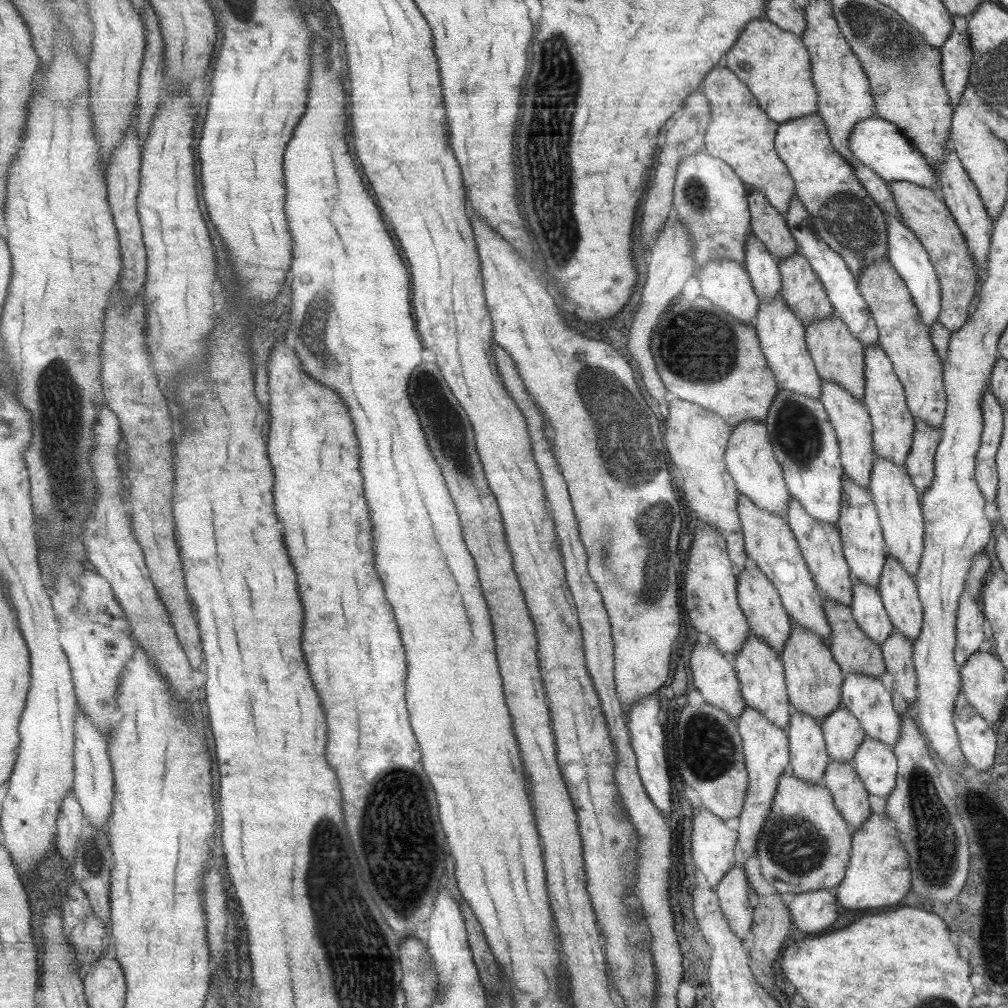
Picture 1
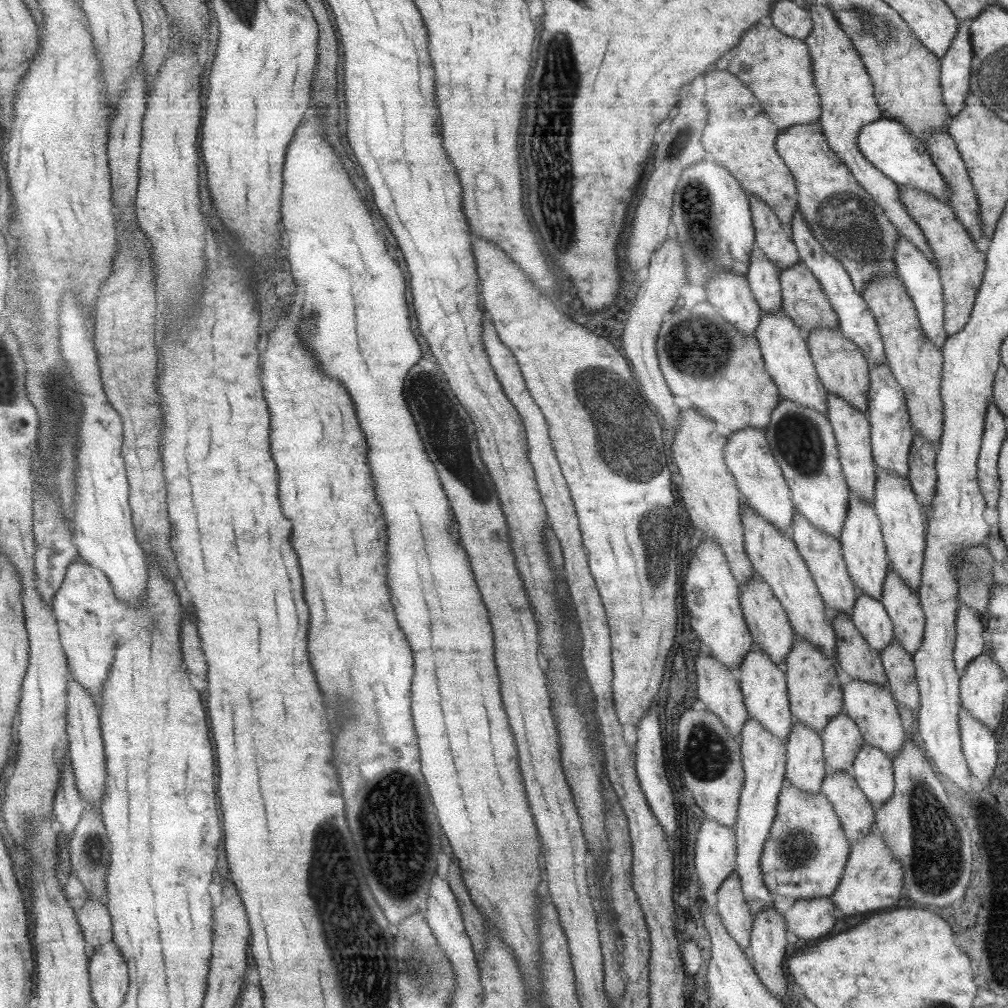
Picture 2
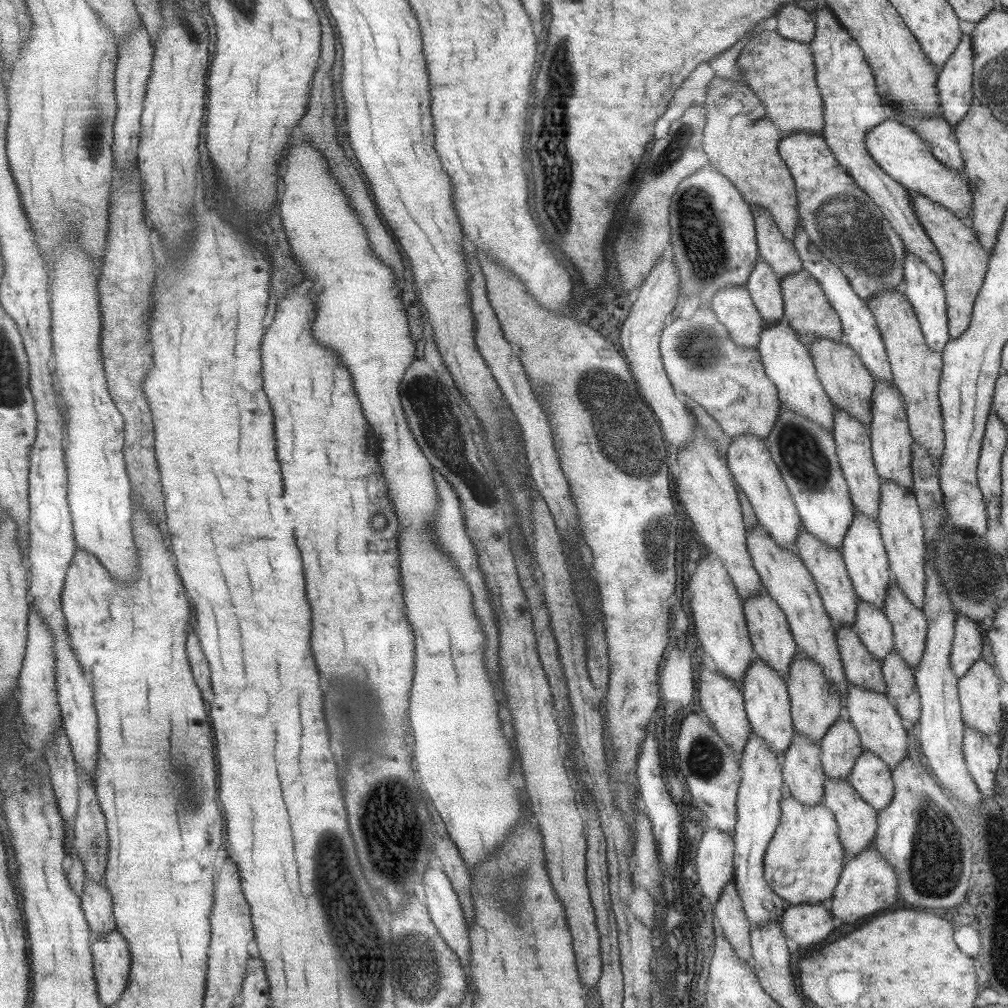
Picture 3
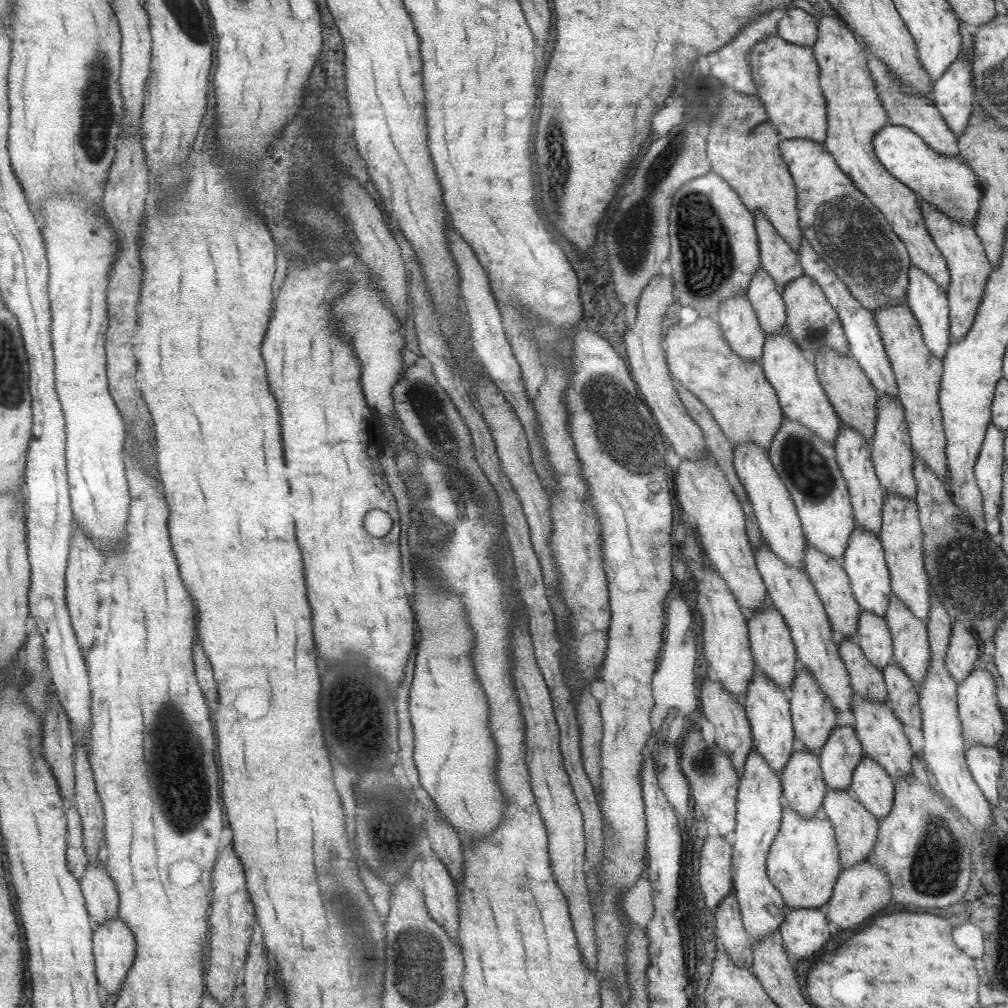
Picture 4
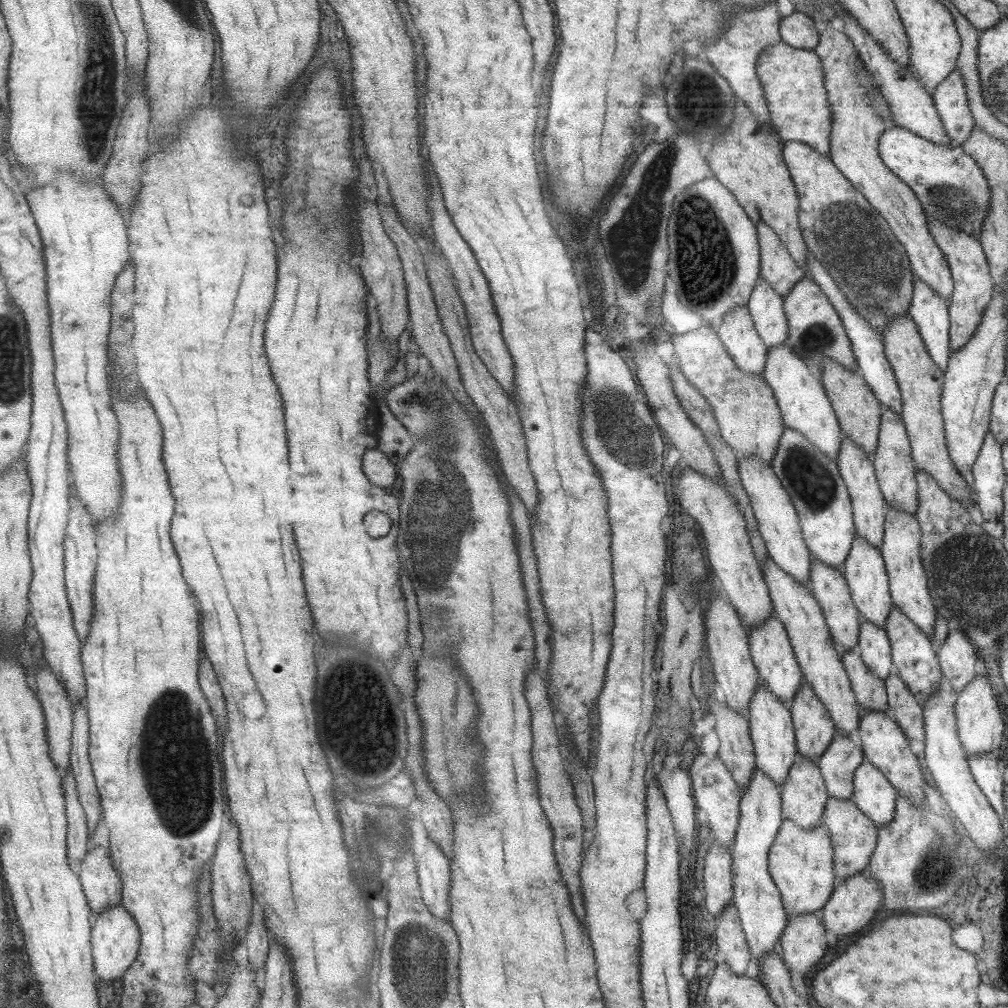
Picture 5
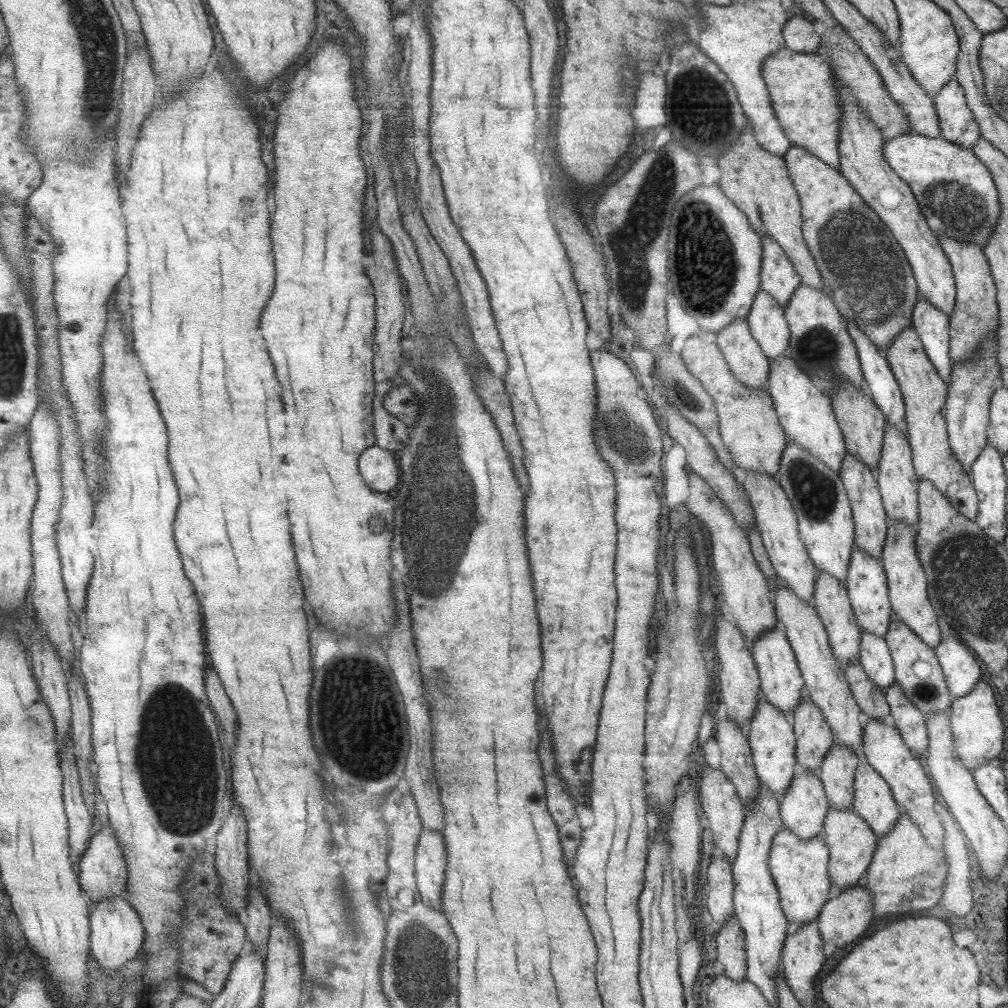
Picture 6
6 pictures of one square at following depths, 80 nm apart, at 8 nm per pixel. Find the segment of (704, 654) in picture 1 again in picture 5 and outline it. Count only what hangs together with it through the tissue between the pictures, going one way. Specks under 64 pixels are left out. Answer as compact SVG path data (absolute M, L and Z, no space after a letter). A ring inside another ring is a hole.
M709 696L707 700L709 714L715 719L714 731L718 736L717 755L725 764L725 770L731 773L733 780L740 786L741 792L749 782L755 768L754 750L749 734L747 717L725 703L719 703Z

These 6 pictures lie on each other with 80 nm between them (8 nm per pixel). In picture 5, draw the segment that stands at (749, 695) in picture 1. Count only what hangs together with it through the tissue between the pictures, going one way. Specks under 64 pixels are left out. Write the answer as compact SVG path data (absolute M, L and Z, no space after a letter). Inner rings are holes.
M761 682L757 685L753 698L745 710L749 734L754 750L755 767L765 773L777 786L784 781L789 768L799 762L794 728L790 717L789 705L775 698Z

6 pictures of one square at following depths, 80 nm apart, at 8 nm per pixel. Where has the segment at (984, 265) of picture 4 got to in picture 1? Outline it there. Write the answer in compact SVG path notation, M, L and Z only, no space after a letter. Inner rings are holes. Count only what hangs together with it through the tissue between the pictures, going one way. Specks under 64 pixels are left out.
M889 182L887 187L897 207L897 213L901 215L901 223L914 233L923 245L936 270L941 290L937 319L947 330L956 331L969 317L981 282L981 275L968 253L965 239L943 201L936 198L931 189L921 188L909 182Z

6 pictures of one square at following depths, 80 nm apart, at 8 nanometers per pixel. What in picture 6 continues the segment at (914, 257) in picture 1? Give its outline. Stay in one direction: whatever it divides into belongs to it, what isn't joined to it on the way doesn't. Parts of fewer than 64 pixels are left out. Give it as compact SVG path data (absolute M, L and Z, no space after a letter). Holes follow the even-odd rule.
M917 295L911 313L911 324L923 345L927 358L937 374L948 385L952 360L948 355L948 316L923 295Z

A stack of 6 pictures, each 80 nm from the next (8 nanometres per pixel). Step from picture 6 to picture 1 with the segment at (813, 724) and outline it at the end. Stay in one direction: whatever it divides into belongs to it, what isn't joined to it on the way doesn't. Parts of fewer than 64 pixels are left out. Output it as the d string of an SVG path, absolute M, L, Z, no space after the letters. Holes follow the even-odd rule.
M791 621L791 634L785 640L785 646L779 654L791 709L807 713L821 724L821 720L841 706L840 668L834 662L827 643L817 634L811 634L811 631Z

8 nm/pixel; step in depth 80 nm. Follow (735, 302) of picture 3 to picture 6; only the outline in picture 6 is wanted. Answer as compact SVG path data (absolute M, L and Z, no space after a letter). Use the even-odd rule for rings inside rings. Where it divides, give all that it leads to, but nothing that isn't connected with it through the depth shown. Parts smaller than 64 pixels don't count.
M735 319L712 336L729 370L750 391L765 388L770 360L751 336L748 322Z

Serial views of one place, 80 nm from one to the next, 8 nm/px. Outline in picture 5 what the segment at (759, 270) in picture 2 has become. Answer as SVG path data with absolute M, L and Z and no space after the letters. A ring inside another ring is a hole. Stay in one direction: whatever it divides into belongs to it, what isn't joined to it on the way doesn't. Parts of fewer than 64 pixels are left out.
M759 279L753 286L746 305L753 319L754 329L766 348L783 343L788 326L782 296Z

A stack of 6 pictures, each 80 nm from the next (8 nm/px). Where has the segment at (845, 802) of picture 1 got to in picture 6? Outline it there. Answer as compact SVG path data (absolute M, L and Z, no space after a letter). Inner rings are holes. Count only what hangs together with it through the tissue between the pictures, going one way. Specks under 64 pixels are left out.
M830 806L823 819L821 835L829 849L827 870L830 884L837 884L840 892L857 885L859 876L867 870L878 839L869 825L849 809L837 810Z

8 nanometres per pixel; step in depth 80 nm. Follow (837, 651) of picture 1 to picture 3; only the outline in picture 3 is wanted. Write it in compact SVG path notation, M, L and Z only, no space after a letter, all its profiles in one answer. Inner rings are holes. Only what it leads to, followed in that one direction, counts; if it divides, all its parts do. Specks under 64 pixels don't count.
M835 623L834 631L838 654L843 664L844 676L859 688L885 694L886 682L882 675L881 664L875 660L865 646L861 645L857 634L849 626Z

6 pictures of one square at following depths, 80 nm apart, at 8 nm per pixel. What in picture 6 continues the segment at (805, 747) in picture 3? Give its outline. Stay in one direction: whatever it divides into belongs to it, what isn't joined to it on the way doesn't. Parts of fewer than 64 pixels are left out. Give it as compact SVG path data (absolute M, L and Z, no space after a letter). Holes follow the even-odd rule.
M798 769L779 799L780 819L785 828L801 840L821 834L830 804L817 773Z

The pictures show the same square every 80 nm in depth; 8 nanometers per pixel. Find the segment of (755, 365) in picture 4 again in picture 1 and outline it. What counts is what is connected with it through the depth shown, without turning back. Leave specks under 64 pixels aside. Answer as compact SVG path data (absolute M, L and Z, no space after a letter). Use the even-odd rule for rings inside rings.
M677 298L671 306L661 314L657 320L657 326L653 328L649 337L649 350L655 360L655 368L663 386L677 399L693 404L698 404L704 409L713 411L721 417L729 428L743 420L755 420L765 422L765 417L777 392L773 373L767 366L764 354L761 352L760 344L756 335L754 325L739 322L730 314L718 309L708 298L693 298L691 302Z

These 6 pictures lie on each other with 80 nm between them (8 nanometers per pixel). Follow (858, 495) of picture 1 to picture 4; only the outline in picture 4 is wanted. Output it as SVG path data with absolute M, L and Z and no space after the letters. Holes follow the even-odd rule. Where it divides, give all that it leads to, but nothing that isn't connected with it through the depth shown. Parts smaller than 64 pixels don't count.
M855 525L847 539L847 546L839 563L846 572L850 582L851 592L857 601L859 608L883 617L888 605L888 598L892 594L890 589L890 574L884 559L884 552L881 541L875 533L862 529L862 526Z

